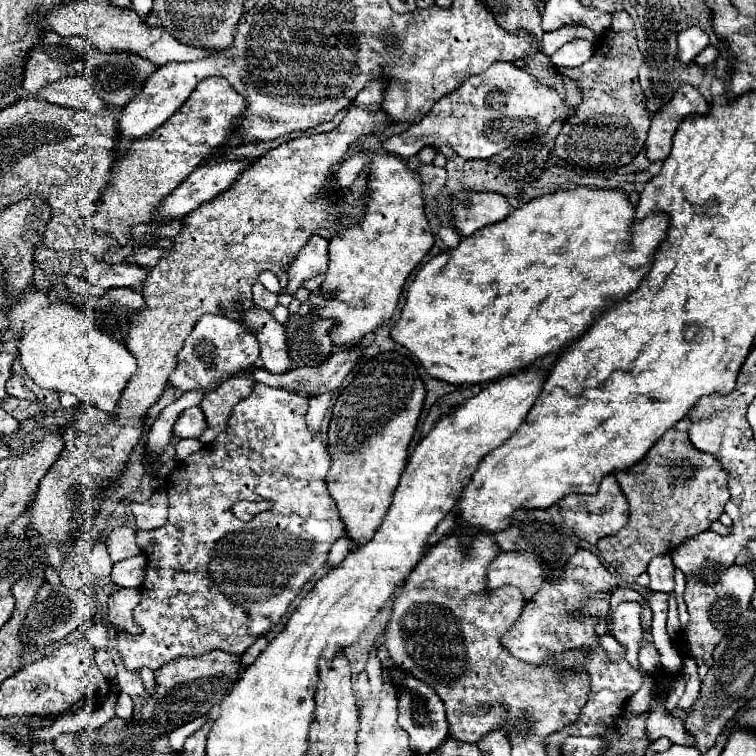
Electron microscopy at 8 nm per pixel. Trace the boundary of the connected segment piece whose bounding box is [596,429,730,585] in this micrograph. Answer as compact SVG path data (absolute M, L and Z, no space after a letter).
M668 429L648 455L634 467L614 473L628 499L628 523L612 537L598 541L604 563L632 585L646 571L652 557L672 553L684 539L694 537L714 523L730 499L728 473L708 453L692 447L688 433Z

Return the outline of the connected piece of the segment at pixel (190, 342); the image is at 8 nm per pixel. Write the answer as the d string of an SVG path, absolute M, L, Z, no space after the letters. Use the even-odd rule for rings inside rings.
M202 315L198 321L206 323L198 323L186 337L178 353L178 365L170 377L172 387L182 391L198 387L214 391L222 381L250 369L258 361L258 341L238 321L232 321L224 315Z

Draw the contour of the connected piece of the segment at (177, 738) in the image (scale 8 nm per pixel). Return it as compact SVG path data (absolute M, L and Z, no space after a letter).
M208 715L198 717L198 719L194 719L194 721L186 723L184 727L178 727L174 733L170 733L170 735L168 735L168 739L170 739L170 747L172 747L172 749L176 749L176 751L182 751L184 741L186 741L194 731L198 731L206 721L208 721Z

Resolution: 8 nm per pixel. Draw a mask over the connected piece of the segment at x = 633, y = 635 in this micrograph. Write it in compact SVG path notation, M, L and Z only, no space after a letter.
M638 603L618 605L616 611L610 609L612 615L612 637L626 647L626 657L634 669L640 667L638 651L642 645L642 627L640 627L640 611Z

